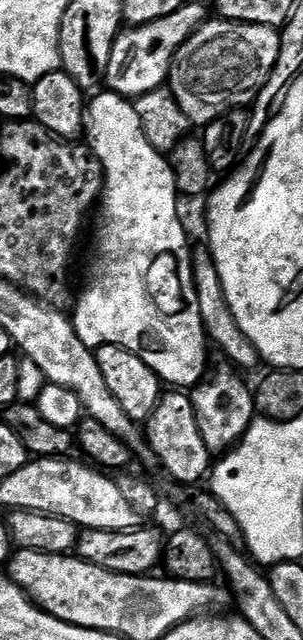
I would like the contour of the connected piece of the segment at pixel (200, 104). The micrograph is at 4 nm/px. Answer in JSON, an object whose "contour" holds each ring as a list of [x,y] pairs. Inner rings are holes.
{"contour":[[[219,16],[206,20],[178,48],[168,73],[167,89],[171,91],[179,108],[193,127],[203,128],[209,122],[218,120],[232,110],[244,110],[251,107],[260,94],[261,88],[270,78],[271,70],[278,60],[280,35],[271,26],[230,22]]]}

